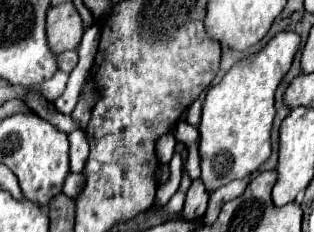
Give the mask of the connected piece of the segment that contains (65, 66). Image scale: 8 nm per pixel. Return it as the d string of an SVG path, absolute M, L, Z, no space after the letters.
M64 51L64 53L56 55L56 61L58 61L58 69L60 71L70 73L78 63L78 53L76 51Z

